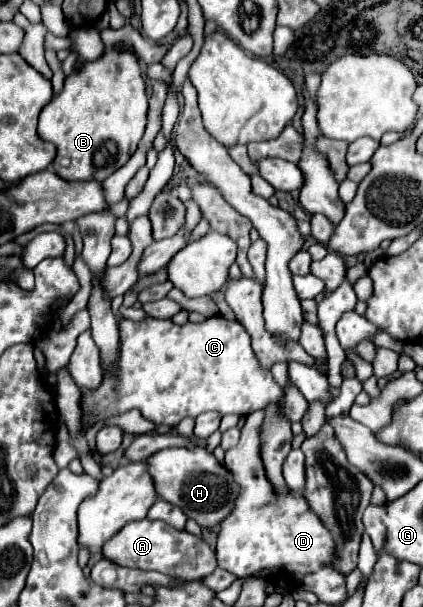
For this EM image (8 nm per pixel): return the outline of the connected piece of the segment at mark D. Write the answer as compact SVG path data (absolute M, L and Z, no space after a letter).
M262 410L252 412L246 418L246 424L242 428L242 436L236 448L230 448L226 452L226 466L234 472L234 478L242 486L242 496L238 496L238 504L234 506L234 512L226 518L226 522L220 524L220 534L216 542L218 552L218 566L226 568L238 578L246 578L260 570L278 570L276 576L282 576L288 584L294 584L294 572L314 572L314 568L320 568L322 564L330 564L330 532L326 532L326 526L314 516L314 512L308 508L306 500L302 496L282 496L282 500L274 500L274 488L270 488L270 482L266 480L266 472L262 468L260 460L260 426L264 422Z

